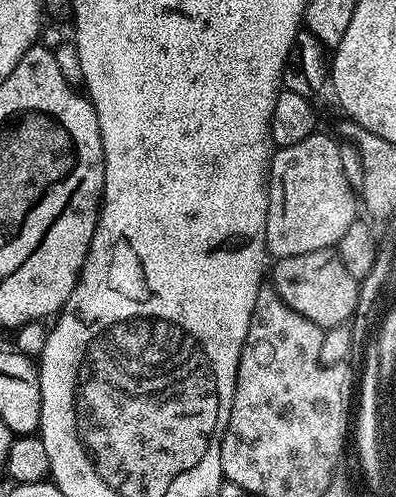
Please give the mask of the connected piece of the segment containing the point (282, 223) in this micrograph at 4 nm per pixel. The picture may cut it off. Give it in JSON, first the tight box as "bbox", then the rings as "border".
{"bbox":[265,131,359,258],"border":[[[315,131],[303,143],[291,147],[280,147],[272,154],[269,163],[267,188],[267,227],[265,247],[274,258],[307,255],[320,249],[332,250],[343,239],[353,221],[359,217],[359,201],[354,189],[349,185],[347,175],[343,175],[343,163],[338,142],[333,142],[327,134]]]}

